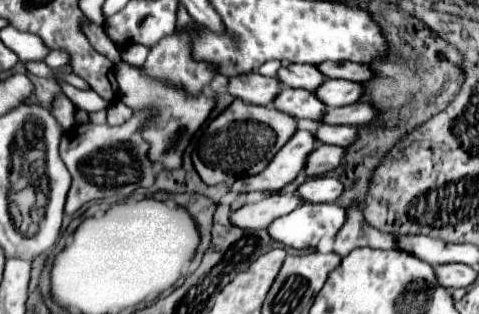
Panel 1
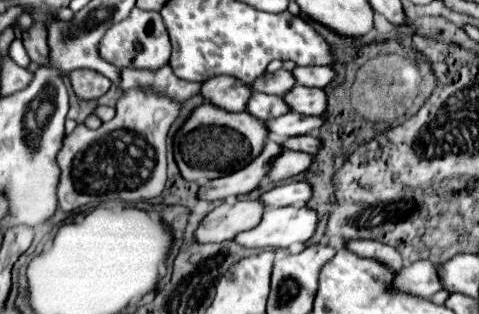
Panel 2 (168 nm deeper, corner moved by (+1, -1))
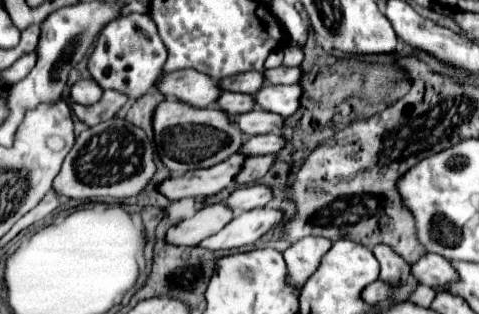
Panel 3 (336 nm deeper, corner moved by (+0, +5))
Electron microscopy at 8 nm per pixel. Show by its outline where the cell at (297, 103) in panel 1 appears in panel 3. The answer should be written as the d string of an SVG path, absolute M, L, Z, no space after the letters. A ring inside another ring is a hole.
M223 91L221 101L219 101L219 107L221 107L223 111L227 111L229 115L241 115L241 113L247 113L247 111L255 109L255 105L253 105L253 95L233 93L233 91Z

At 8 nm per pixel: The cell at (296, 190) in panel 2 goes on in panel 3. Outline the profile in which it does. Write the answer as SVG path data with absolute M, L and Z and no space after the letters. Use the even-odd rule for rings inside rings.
M255 183L255 185L233 191L225 203L235 213L243 213L243 211L249 211L249 209L255 209L255 207L265 207L271 199L273 199L273 191L267 185Z

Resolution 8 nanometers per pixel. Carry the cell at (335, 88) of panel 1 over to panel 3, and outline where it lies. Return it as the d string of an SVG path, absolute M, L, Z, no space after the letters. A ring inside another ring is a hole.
M263 85L255 101L265 111L289 117L301 103L301 85Z

